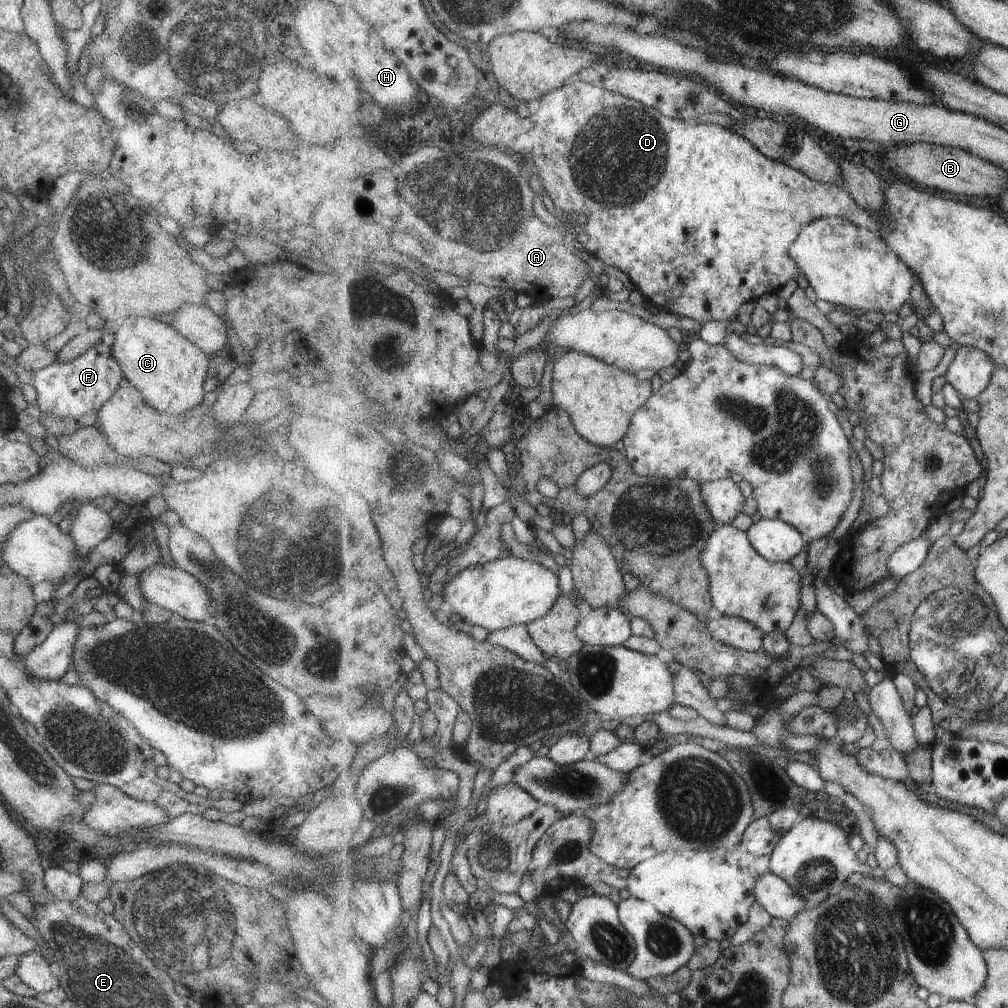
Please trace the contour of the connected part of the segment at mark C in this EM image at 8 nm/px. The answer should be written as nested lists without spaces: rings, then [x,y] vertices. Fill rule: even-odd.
[[[154,317],[124,318],[115,325],[112,332],[115,336],[110,346],[113,358],[117,360],[123,377],[137,389],[141,398],[145,400],[145,404],[149,404],[158,413],[163,412],[169,415],[187,412],[190,408],[200,405],[205,393],[203,382],[207,374],[208,358],[195,344],[183,338],[173,326],[162,323]]]

